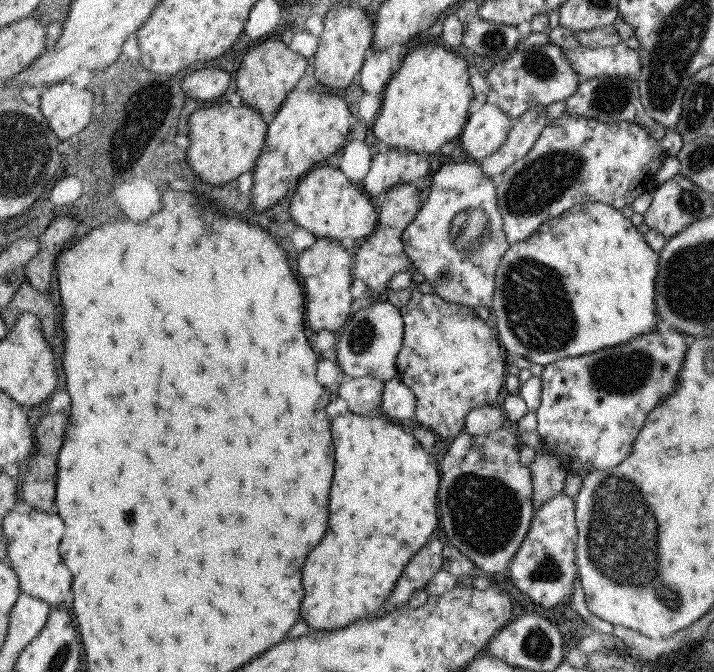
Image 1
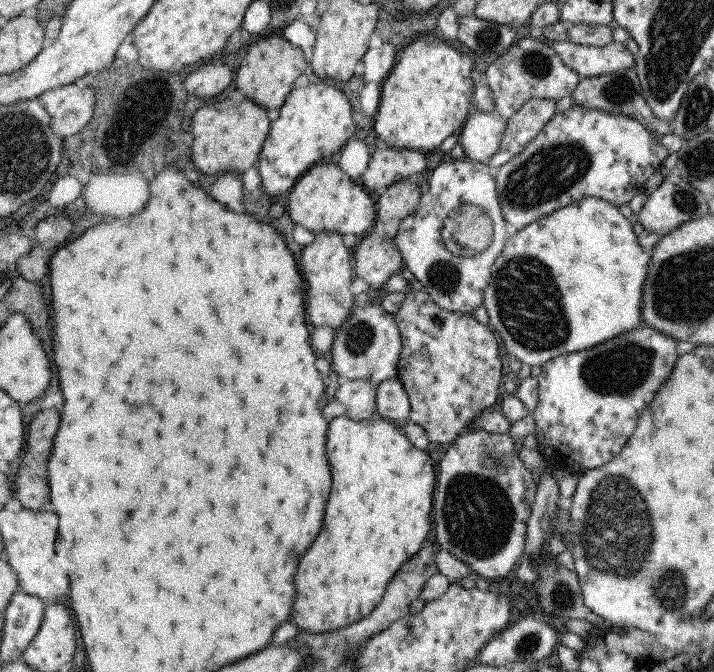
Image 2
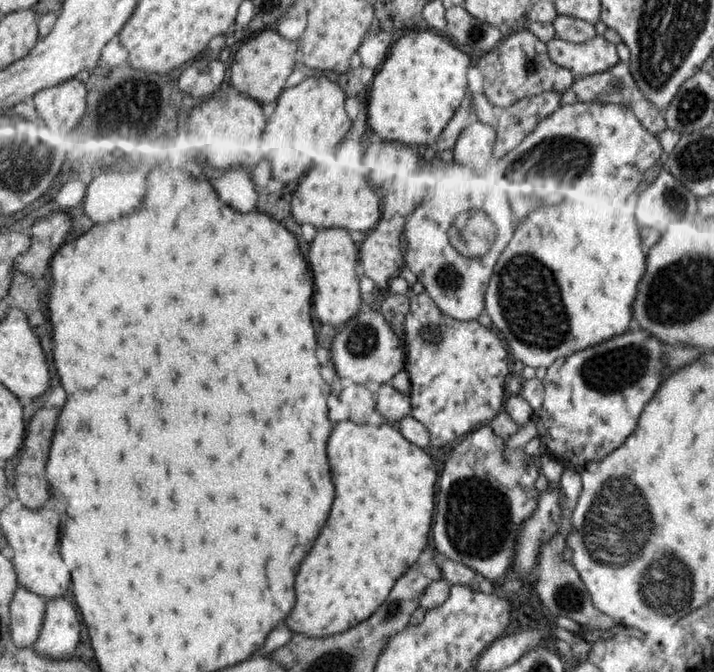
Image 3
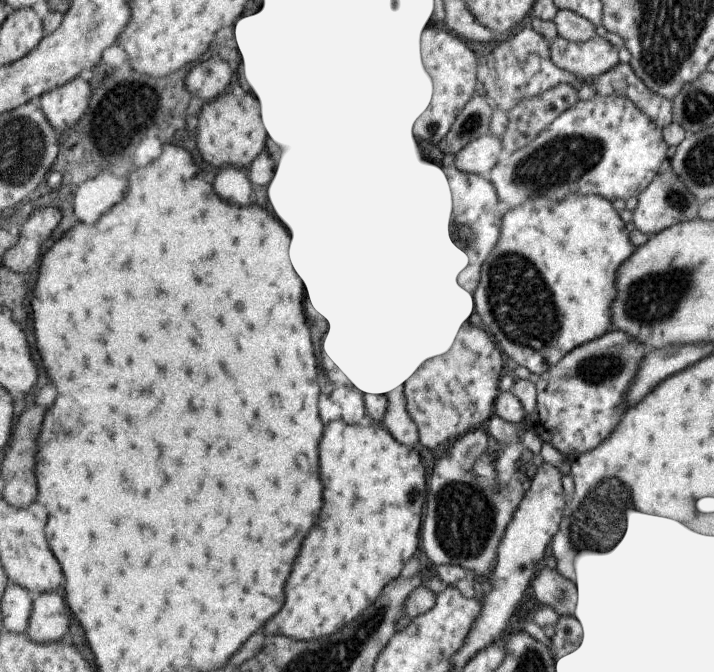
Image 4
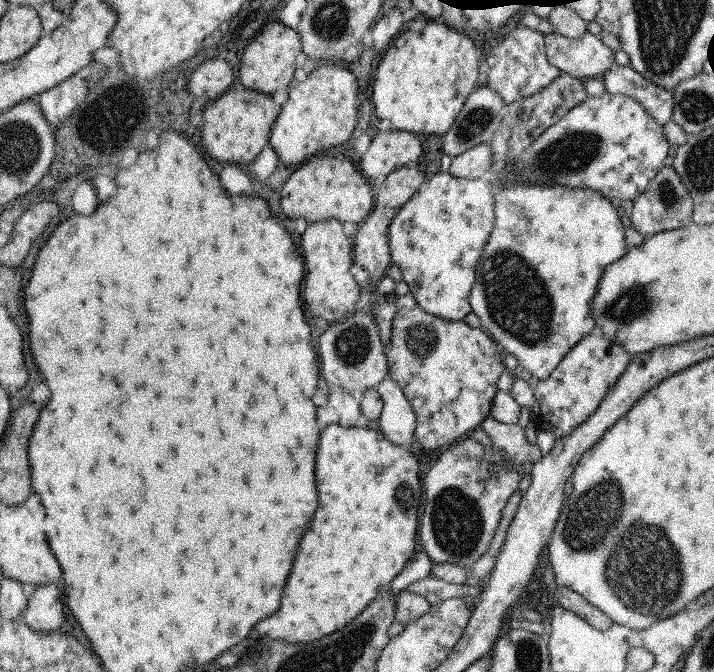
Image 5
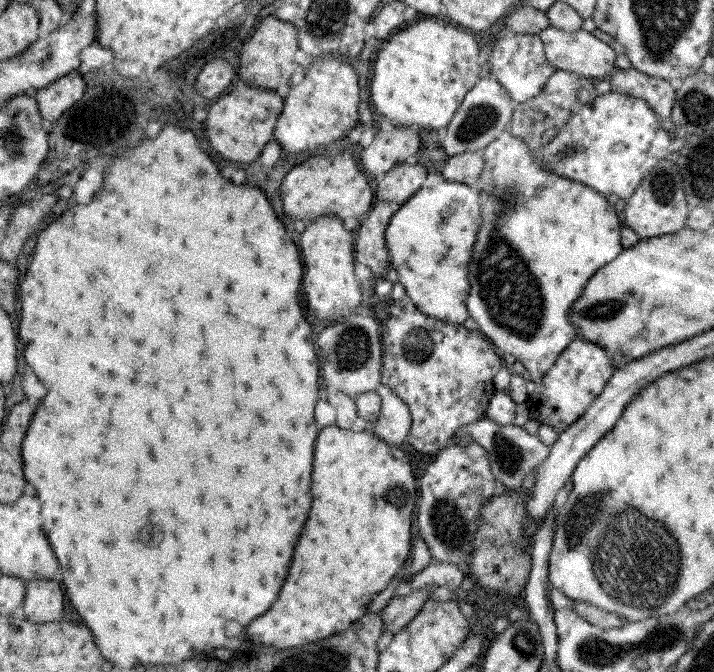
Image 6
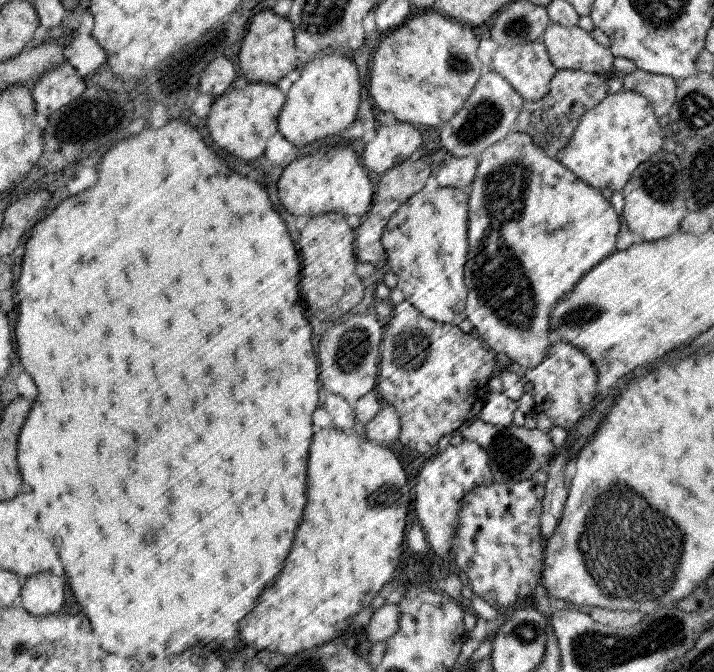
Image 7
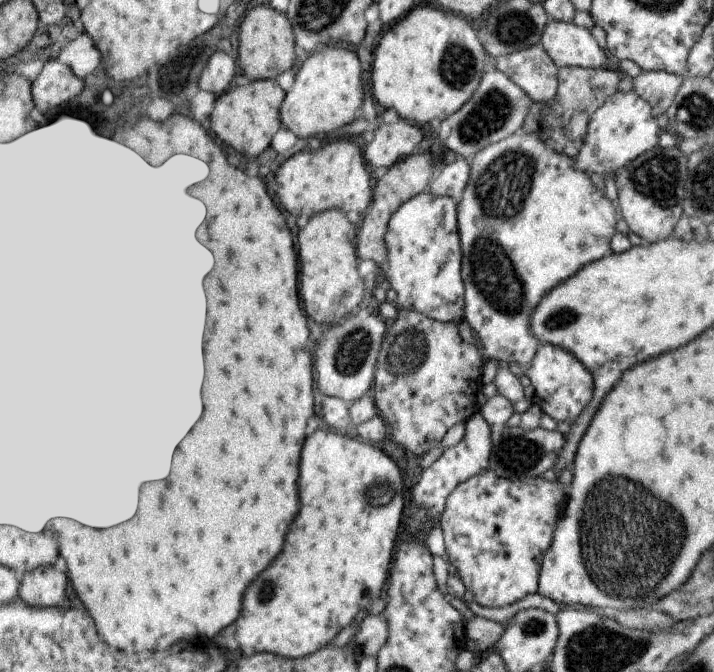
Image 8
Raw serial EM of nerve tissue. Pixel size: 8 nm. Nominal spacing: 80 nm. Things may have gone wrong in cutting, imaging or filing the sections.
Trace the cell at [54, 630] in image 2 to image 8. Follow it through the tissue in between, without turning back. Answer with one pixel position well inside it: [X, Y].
[43, 587]

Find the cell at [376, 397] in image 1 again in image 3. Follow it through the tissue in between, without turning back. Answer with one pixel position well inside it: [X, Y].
[363, 403]

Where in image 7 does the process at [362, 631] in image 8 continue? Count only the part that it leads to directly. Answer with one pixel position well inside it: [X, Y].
[384, 624]

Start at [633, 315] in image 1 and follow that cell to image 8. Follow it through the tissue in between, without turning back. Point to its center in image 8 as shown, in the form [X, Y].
[529, 218]

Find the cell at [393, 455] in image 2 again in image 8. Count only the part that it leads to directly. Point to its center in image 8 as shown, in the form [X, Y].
[338, 559]

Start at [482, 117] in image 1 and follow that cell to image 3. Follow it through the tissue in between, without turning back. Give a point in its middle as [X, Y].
[477, 146]

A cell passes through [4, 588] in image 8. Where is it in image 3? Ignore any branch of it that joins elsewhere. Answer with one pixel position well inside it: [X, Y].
[27, 611]

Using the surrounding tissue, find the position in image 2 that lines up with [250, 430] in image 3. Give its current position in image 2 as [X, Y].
[244, 429]

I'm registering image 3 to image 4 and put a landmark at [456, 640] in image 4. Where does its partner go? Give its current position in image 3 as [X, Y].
[462, 641]

